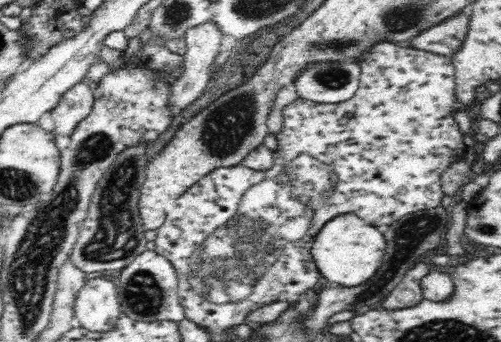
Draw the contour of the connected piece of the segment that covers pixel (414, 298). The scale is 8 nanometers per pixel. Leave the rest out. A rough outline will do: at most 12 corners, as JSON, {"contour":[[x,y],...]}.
{"contour":[[417,262],[384,299],[385,309],[415,307],[423,301],[421,278],[433,264]]}

